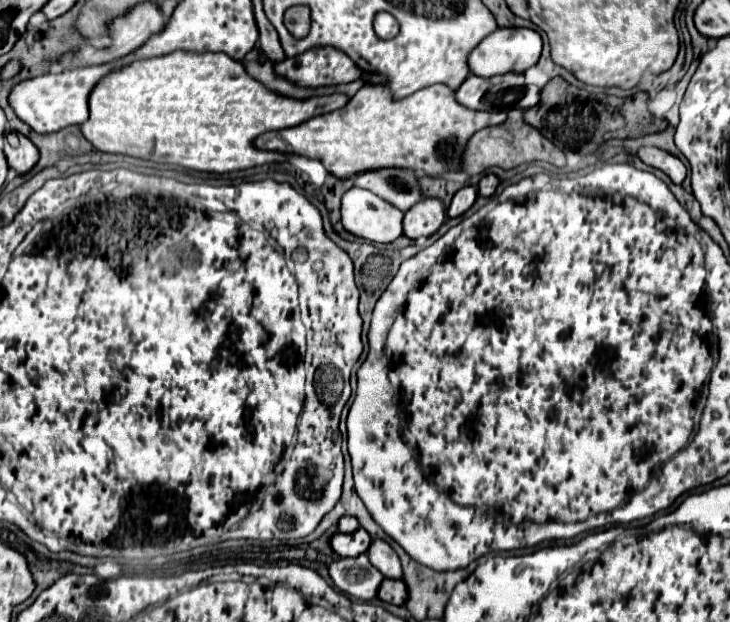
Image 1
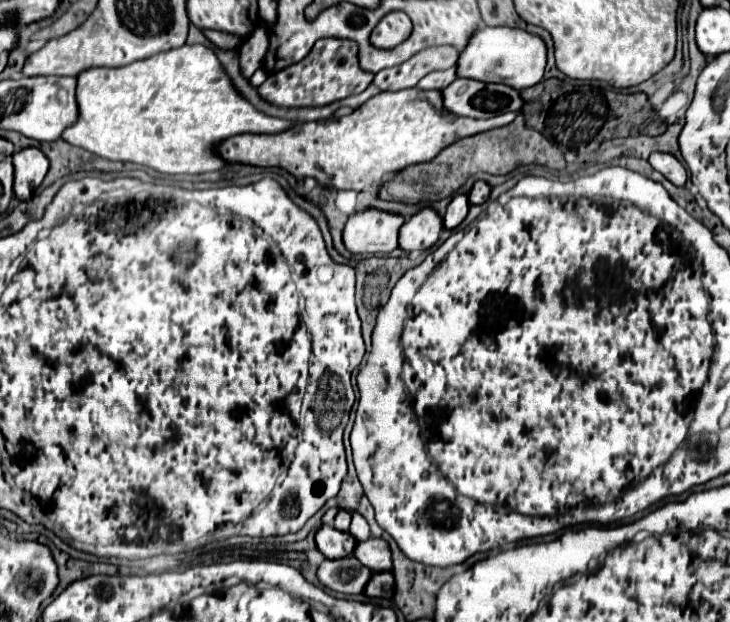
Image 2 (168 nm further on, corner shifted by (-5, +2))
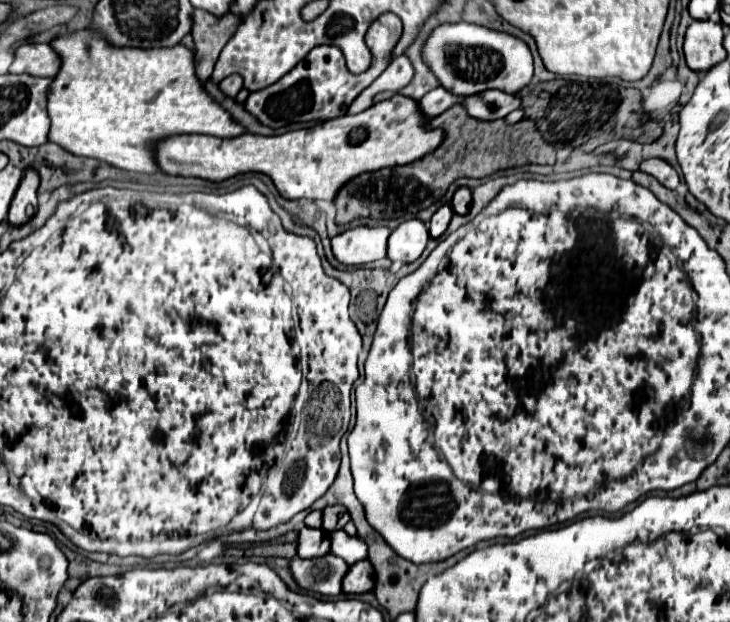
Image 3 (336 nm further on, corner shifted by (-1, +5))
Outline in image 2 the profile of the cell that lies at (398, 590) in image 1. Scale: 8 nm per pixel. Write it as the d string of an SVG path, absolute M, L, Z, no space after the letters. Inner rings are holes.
M373 572L363 594L369 598L391 598L393 596L393 574Z

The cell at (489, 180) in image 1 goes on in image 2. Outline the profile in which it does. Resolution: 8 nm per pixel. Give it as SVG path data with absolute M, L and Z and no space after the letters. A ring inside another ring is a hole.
M475 182L473 188L471 188L471 192L469 192L469 204L483 204L483 202L487 202L489 192L491 192L489 184Z

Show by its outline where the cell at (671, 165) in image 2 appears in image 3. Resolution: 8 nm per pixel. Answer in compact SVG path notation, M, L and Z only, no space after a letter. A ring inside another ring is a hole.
M657 157L645 159L645 161L641 163L641 171L645 171L645 173L657 177L659 183L663 183L663 185L669 187L669 189L675 189L675 187L679 185L679 175L677 175L677 171L675 171L667 161L663 161L663 159L657 159Z

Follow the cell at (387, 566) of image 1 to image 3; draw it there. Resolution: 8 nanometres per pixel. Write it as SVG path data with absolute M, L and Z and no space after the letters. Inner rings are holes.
M343 529L331 533L331 553L349 561L349 565L355 565L357 561L367 559L367 545L365 541L361 541L361 537L351 537L347 535Z

